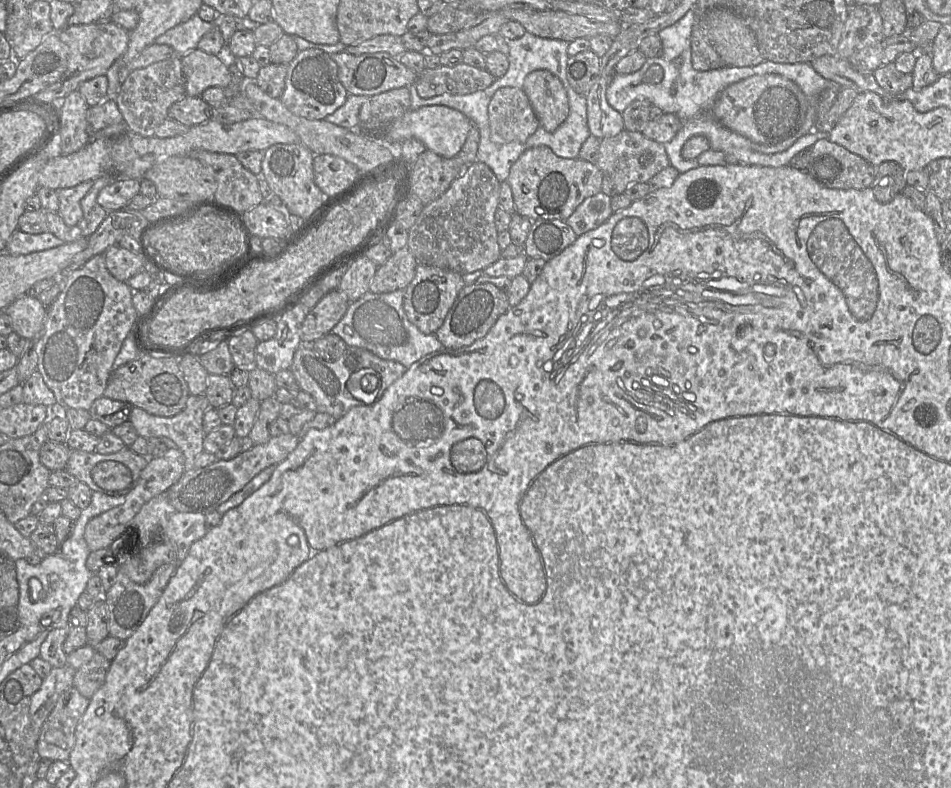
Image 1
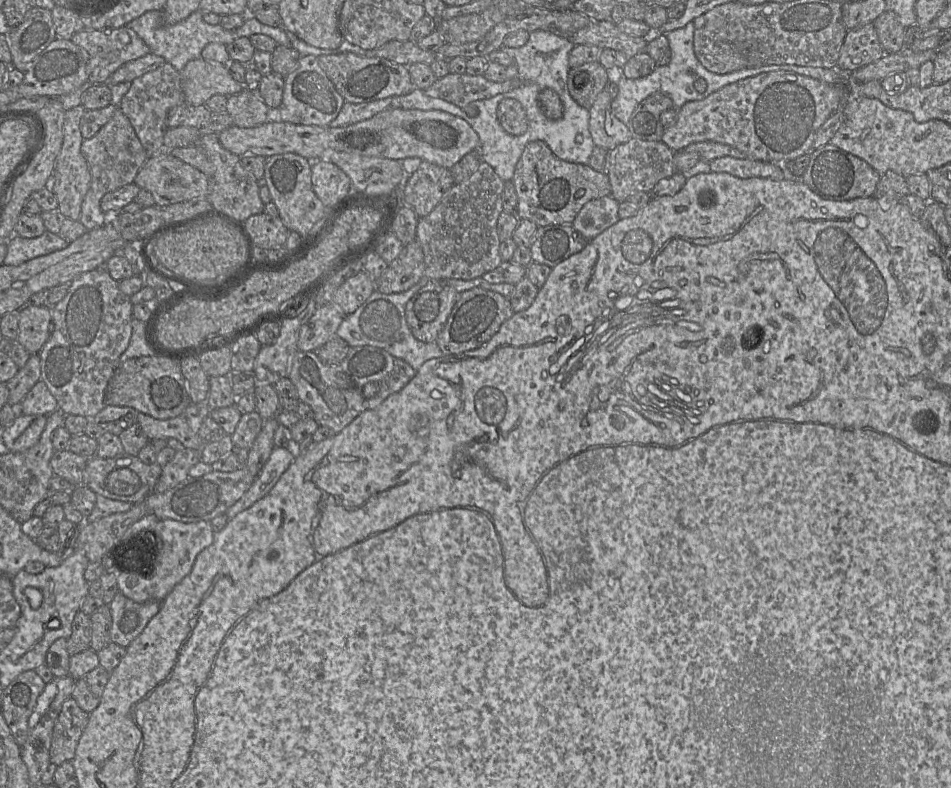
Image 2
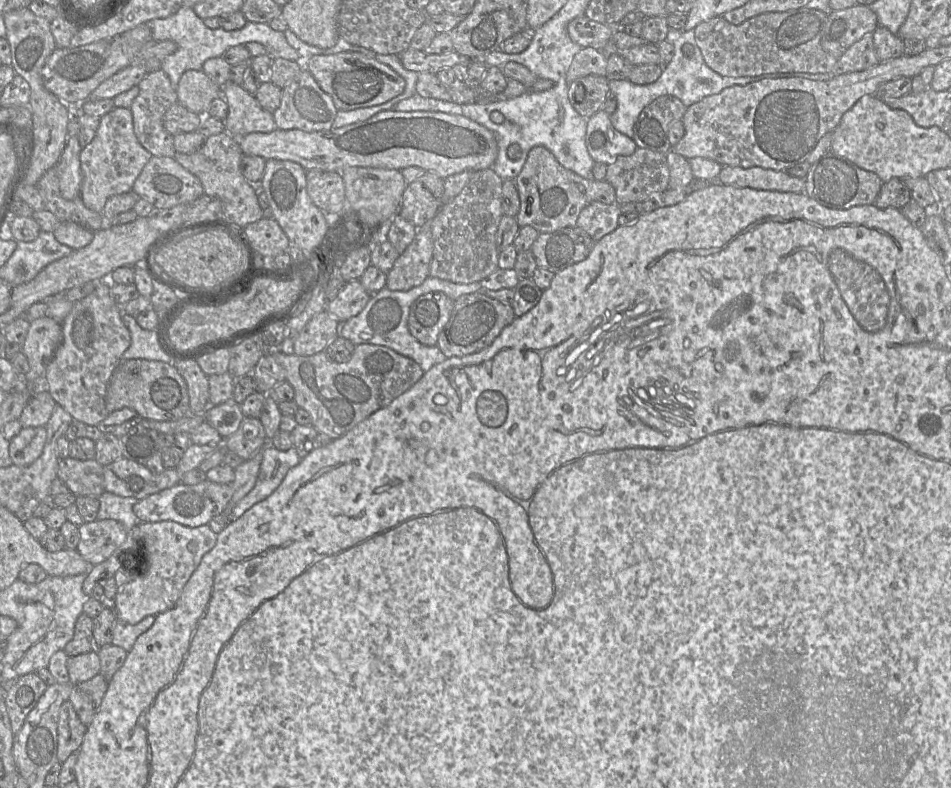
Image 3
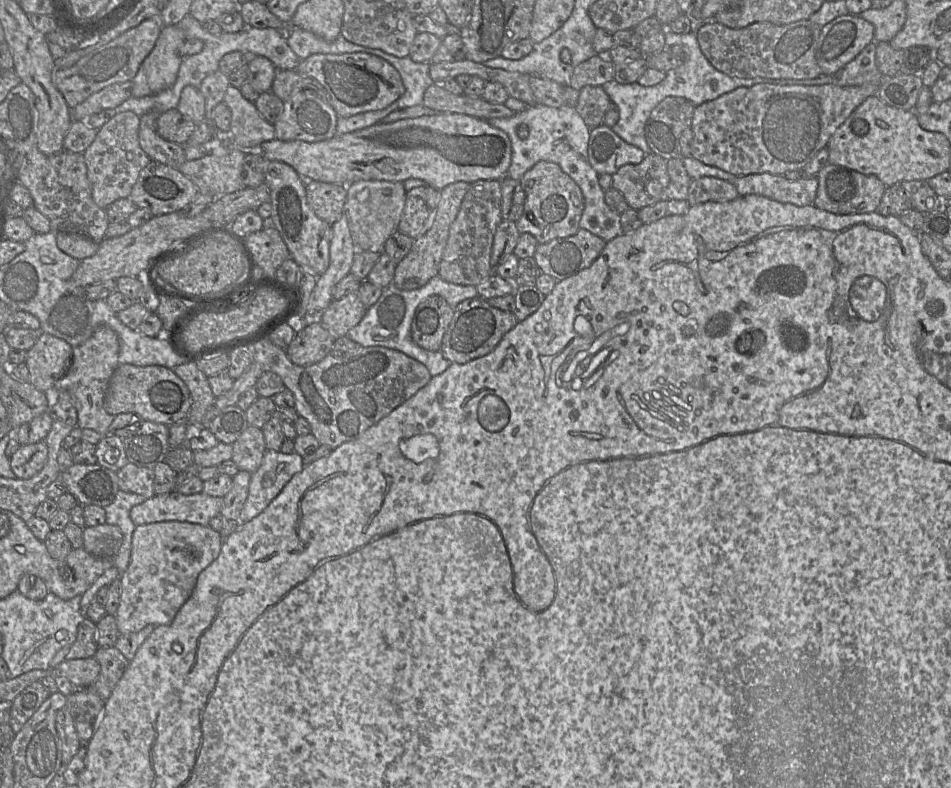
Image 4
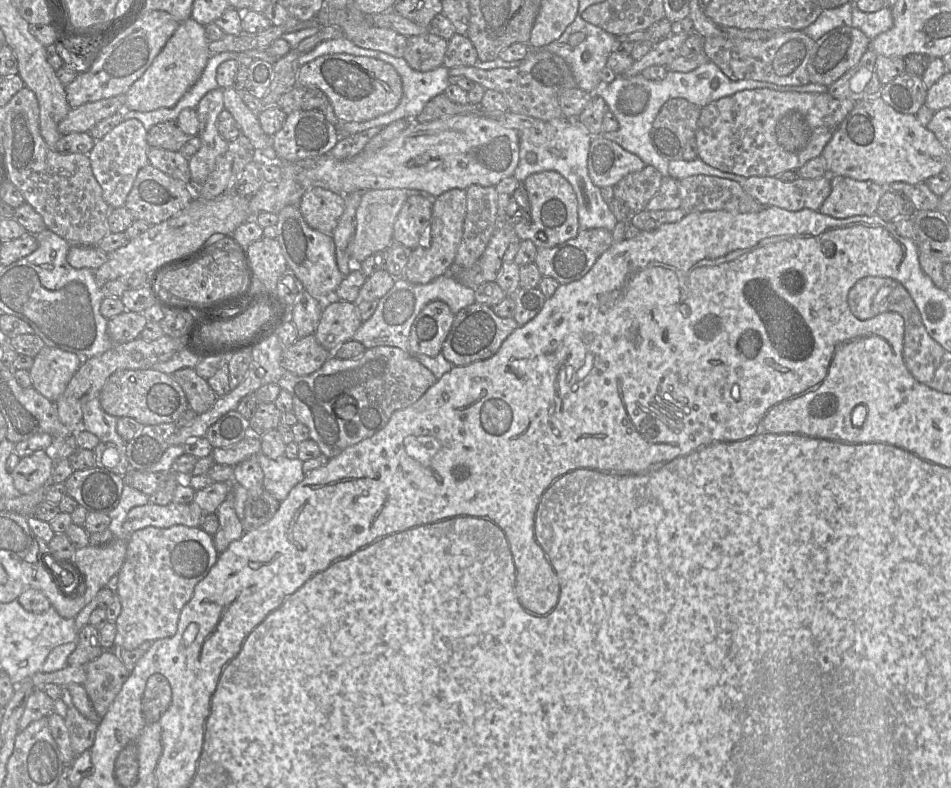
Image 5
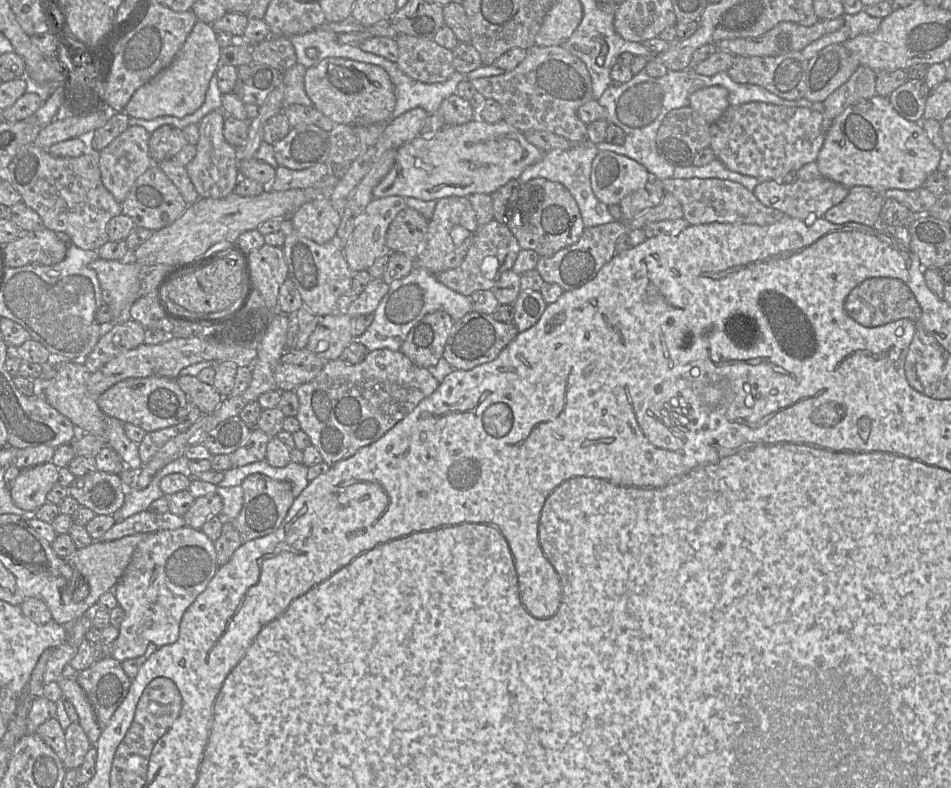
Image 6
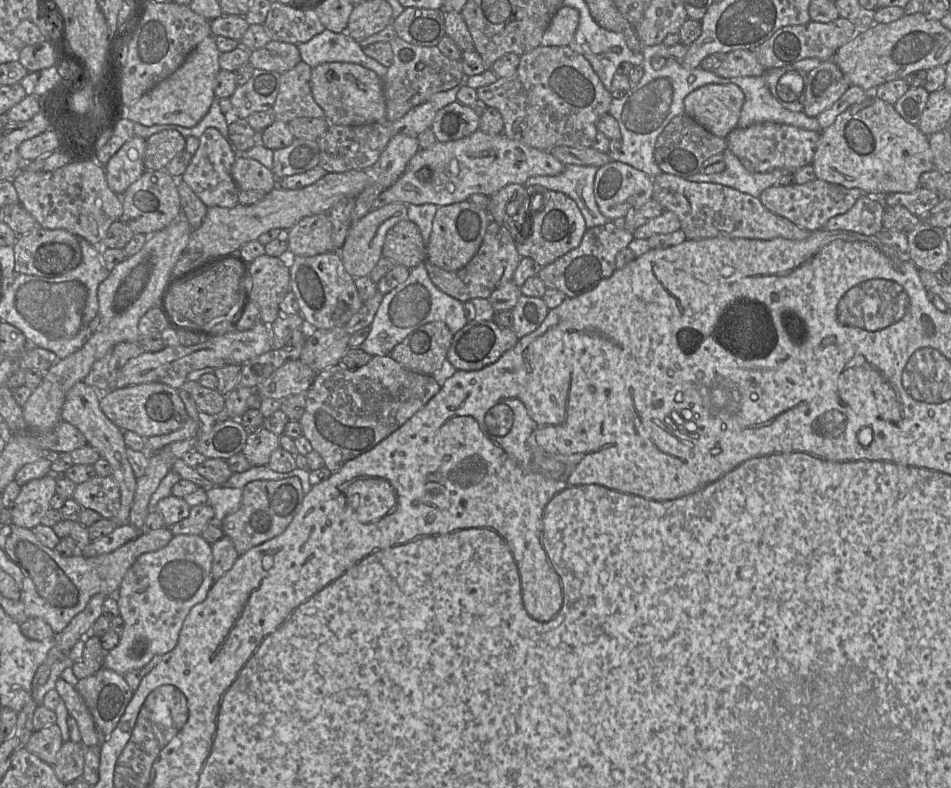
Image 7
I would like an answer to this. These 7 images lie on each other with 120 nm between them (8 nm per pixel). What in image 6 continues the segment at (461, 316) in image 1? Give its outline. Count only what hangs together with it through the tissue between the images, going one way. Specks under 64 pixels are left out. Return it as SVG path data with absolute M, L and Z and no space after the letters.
M470 311L454 322L446 341L443 357L457 370L469 370L495 359L518 334L514 323L496 321L490 314Z

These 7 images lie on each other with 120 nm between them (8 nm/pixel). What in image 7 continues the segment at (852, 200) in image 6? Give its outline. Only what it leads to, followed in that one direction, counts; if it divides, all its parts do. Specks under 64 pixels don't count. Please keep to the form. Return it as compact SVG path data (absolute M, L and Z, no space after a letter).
M862 194L849 211L830 218L825 225L825 229L877 236L884 230L885 207L881 197Z

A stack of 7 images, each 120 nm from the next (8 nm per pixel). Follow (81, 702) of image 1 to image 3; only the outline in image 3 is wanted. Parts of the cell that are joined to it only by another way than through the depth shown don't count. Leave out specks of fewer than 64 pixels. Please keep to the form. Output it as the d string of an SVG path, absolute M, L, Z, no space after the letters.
M71 702L62 703L57 726L57 758L63 763L79 750L87 727L80 721Z

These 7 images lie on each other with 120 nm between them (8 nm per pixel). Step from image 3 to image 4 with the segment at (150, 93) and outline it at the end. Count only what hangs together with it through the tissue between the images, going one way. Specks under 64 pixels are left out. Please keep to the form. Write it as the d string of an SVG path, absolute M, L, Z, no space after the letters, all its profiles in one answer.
M148 112L139 117L140 147L150 160L180 169L186 161L183 145L163 139L156 131L156 121L162 113Z

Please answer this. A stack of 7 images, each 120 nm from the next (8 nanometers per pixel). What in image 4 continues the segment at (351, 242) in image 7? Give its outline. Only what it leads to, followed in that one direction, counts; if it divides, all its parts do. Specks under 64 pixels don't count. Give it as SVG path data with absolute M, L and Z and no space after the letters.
M361 180L347 186L345 214L357 250L382 252L387 239L397 230L403 213L406 190L403 182Z

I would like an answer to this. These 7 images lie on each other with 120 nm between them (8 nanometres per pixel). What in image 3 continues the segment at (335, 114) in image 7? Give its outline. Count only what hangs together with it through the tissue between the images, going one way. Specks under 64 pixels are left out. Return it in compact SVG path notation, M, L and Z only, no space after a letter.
M360 52L315 55L302 60L320 88L333 100L338 111L351 111L383 104L403 93L406 82L392 68Z

